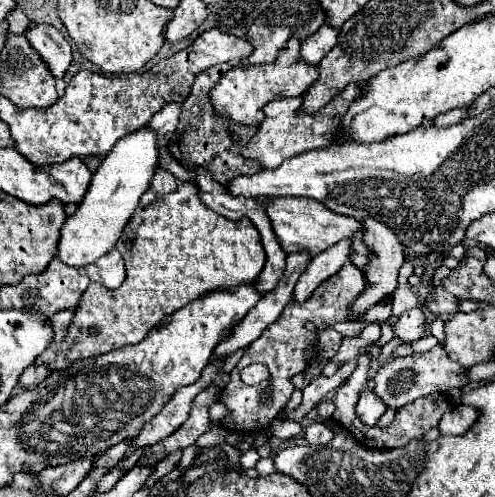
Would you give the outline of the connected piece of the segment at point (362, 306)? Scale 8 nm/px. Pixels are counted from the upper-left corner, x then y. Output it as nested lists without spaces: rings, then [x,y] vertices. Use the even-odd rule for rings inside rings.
[[[375,218],[363,220],[365,240],[369,240],[369,248],[377,252],[377,260],[369,264],[369,268],[361,268],[369,286],[365,292],[353,302],[353,312],[365,312],[369,306],[383,300],[389,292],[397,288],[397,274],[405,260],[405,246],[397,240],[393,230]]]

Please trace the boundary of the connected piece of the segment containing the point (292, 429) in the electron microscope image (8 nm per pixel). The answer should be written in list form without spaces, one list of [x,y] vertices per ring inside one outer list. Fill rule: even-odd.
[[[274,420],[271,426],[271,433],[283,440],[287,440],[301,432],[299,422],[287,422],[287,420]]]

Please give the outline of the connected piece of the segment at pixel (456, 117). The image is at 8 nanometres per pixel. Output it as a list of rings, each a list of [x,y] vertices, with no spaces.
[[[470,106],[454,109],[444,114],[437,116],[434,119],[433,125],[439,127],[451,126],[463,121],[468,116]]]

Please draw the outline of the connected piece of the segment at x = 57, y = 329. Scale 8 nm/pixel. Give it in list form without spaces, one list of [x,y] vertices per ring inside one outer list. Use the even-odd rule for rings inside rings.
[[[71,308],[71,310],[59,310],[57,314],[51,316],[51,324],[53,324],[53,332],[55,332],[55,338],[53,338],[51,344],[63,342],[65,334],[67,334],[67,326],[69,326],[71,320],[73,320],[73,312],[75,312],[73,308]]]

